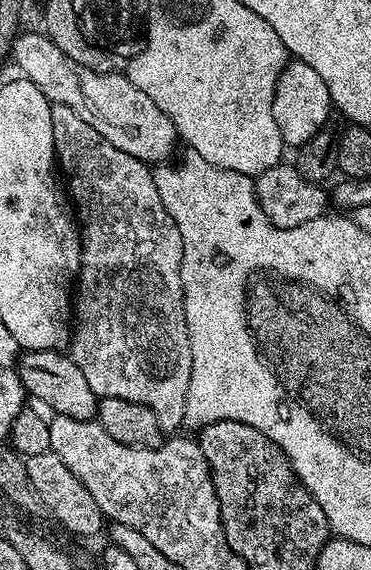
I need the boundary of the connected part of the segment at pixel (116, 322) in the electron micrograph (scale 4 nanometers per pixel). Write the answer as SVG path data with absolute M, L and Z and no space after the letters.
M52 104L52 124L58 167L66 180L66 191L74 204L80 229L80 273L74 287L74 326L70 331L72 360L100 399L118 397L146 405L154 413L161 432L175 432L172 430L184 421L192 368L180 276L182 233L178 233L174 217L166 213L166 205L158 197L158 185L154 185L149 164L130 157L130 153L122 153L122 149L114 149L98 129L86 125L66 105Z

